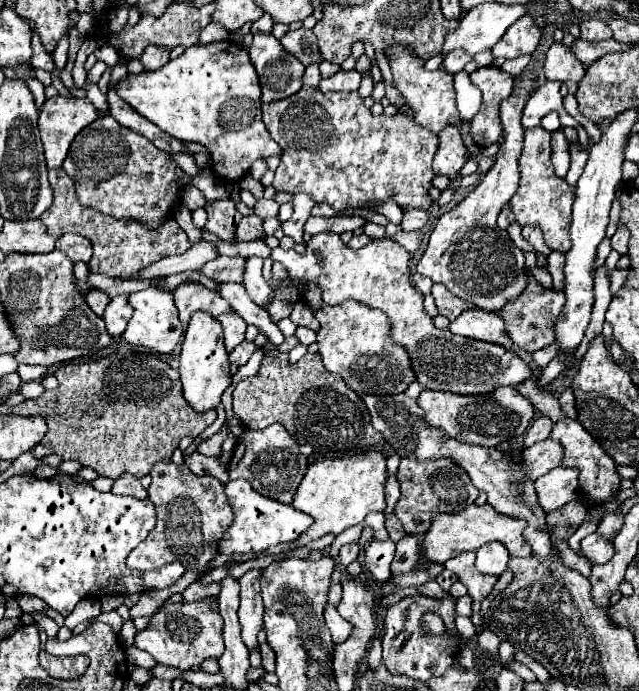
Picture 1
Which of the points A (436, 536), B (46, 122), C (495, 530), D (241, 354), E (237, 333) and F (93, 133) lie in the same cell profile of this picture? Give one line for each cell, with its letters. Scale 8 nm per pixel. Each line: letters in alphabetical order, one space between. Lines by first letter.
A C
B
D
E
F

